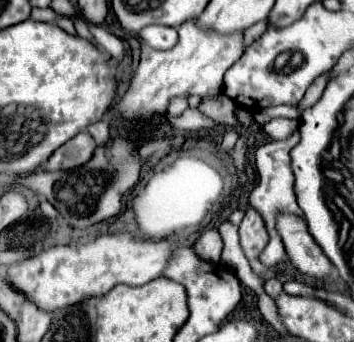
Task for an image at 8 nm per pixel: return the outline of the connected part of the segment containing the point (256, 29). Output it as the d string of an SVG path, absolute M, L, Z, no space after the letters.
M267 19L251 25L251 27L245 31L245 45L247 45L247 43L253 43L253 39L257 39L267 27L269 27L269 21L267 21Z

